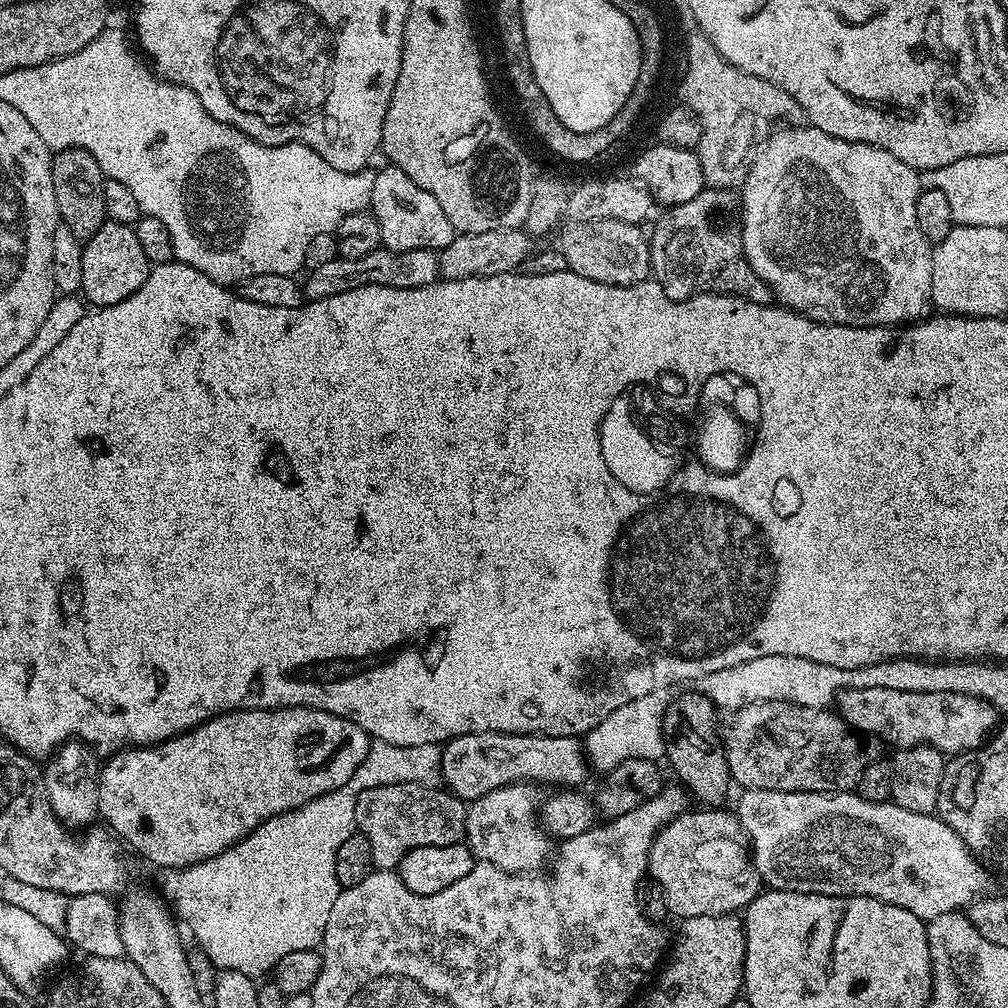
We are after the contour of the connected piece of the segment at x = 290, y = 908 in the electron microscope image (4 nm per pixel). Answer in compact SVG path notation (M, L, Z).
M381 740L369 743L362 766L354 770L354 778L350 778L346 786L338 786L338 790L322 794L294 810L262 822L250 835L214 858L179 869L172 884L171 903L175 915L181 921L184 919L189 930L196 935L209 962L226 972L241 972L260 978L263 972L271 973L276 963L286 958L286 954L294 954L294 950L319 949L324 939L326 918L330 918L334 898L338 898L341 890L334 874L334 858L338 854L338 846L342 846L342 842L354 834L358 794L378 786L435 781L440 771L441 749L439 744L394 746Z

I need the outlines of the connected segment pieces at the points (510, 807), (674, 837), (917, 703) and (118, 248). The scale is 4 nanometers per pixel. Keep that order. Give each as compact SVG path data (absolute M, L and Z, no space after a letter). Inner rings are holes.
M520 783L502 786L500 789L490 790L484 797L471 801L467 805L468 817L464 827L464 840L468 849L477 861L493 864L507 872L517 874L536 874L540 868L549 863L550 853L540 852L540 835L544 833L541 827L540 813L542 805L541 789L535 783Z
M685 810L681 816L675 816L654 838L647 875L656 879L676 918L739 913L762 890L739 815L731 816L725 810L692 811Z
M882 686L846 688L839 694L839 704L838 715L845 724L885 745L893 744L896 750L928 744L945 754L974 752L993 735L998 724L998 711L993 704L957 692L922 694Z
M106 222L82 244L82 296L96 308L114 306L146 282L150 263L142 252L135 227ZM92 303L92 304L91 304Z

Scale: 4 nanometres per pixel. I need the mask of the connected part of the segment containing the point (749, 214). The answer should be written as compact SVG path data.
M784 126L773 131L766 143L759 149L753 159L748 177L738 192L738 243L744 253L745 260L766 282L771 295L776 296L781 305L800 312L806 318L816 320L819 324L841 324L855 328L878 328L881 326L907 326L919 322L933 311L932 307L932 250L927 238L918 226L918 198L922 189L917 169L906 166L894 154L882 150L878 146L846 142L842 138L834 138L822 130L811 126Z

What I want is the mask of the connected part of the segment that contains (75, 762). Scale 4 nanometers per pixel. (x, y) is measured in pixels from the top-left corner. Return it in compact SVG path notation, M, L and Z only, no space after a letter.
M79 738L70 739L47 757L42 768L42 779L47 802L65 828L84 830L95 821L92 819L97 819L100 811L98 756L83 740Z

